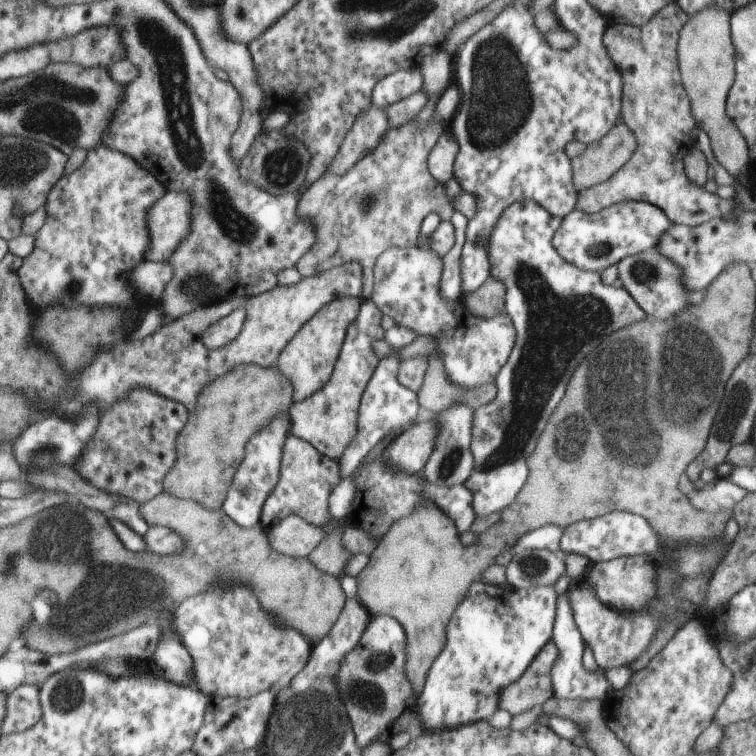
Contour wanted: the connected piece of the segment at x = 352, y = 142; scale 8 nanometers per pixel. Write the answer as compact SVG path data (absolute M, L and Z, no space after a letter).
M373 104L368 110L364 110L356 121L355 129L343 141L339 154L336 154L335 160L328 166L327 172L342 176L362 160L364 155L372 152L388 130L385 109L376 108Z

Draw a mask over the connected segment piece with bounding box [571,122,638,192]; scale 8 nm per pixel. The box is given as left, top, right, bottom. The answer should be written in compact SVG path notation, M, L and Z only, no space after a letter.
M620 122L606 136L589 145L581 156L571 160L576 190L607 181L635 156L637 148L635 132L627 123Z

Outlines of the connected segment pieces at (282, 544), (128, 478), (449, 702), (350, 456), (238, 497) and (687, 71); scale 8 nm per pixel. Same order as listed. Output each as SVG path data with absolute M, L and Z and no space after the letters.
M294 515L284 518L280 524L266 528L266 533L278 554L290 554L296 558L309 555L326 536L319 525L308 524L304 518Z
M134 386L126 400L114 402L108 408L108 412L101 416L101 424L96 438L86 444L82 460L73 468L82 477L82 480L96 486L98 490L104 490L110 494L114 492L120 497L132 498L140 505L144 504L164 491L162 482L164 482L166 474L170 472L170 466L174 466L176 440L178 440L178 434L184 428L187 420L188 410L184 404L164 398L158 392L146 390L144 386Z
M482 581L472 582L467 597L456 609L451 625L448 626L444 650L440 652L427 674L427 682L420 692L420 697L413 703L415 722L422 736L465 727L481 720L490 720L490 716L496 712L496 700L500 706L500 690L516 682L524 670L539 656L540 650L550 642L554 616L556 616L556 588L554 586L517 589Z
M394 325L386 332L386 342L391 346L392 352L383 356L376 366L375 374L368 382L366 389L362 394L362 401L359 407L358 429L356 430L356 438L348 444L342 458L338 460L340 465L340 476L342 480L348 478L358 466L362 463L363 458L394 428L398 426L409 426L411 423L421 418L420 405L416 392L404 388L396 374L398 374L400 357L398 352L403 350L408 344L411 344L418 334L412 332L406 326Z
M288 411L284 412L284 414L278 414L268 426L264 426L258 434L248 440L244 461L240 462L240 466L232 478L232 484L230 484L224 499L223 511L238 526L252 528L256 524L261 524L262 505L266 502L266 498L272 494L276 484L278 484L282 447L284 442L286 442L286 438L288 438L290 425L291 421Z
M705 8L696 16L691 16L684 28L680 30L678 59L679 69L682 71L683 85L691 98L692 116L694 116L698 127L708 134L711 142L711 149L716 160L729 172L734 180L738 180L741 175L749 173L749 152L744 136L738 132L738 128L730 122L726 116L727 94L734 82L735 58L734 44L732 44L730 30L730 15L725 10L719 8Z

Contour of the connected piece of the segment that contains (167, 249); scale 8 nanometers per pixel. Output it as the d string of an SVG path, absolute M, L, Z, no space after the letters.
M167 192L148 210L150 244L144 261L168 263L174 250L192 230L192 198L188 192Z

